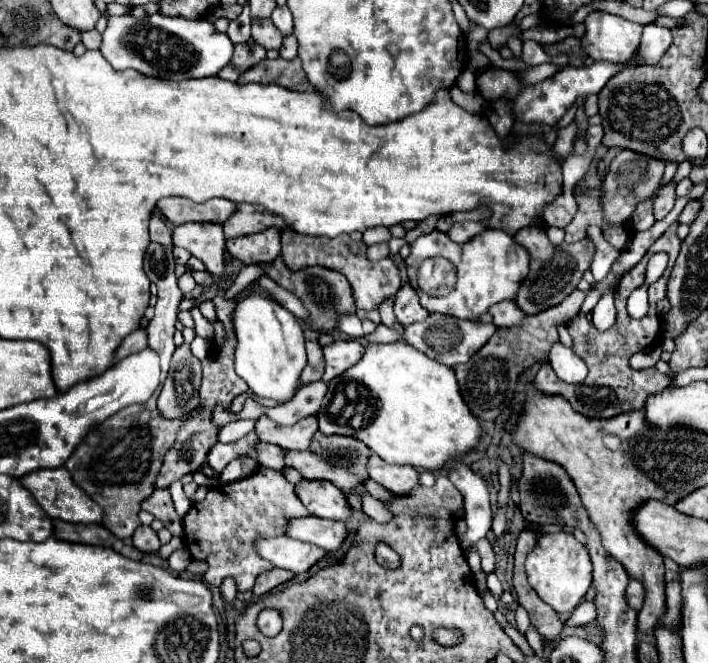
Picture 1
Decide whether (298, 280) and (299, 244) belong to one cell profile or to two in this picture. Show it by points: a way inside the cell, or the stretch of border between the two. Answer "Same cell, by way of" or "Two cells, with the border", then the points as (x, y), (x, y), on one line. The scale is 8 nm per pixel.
Two cells, with the border (280, 256), (283, 257), (287, 267), (290, 267), (293, 271), (304, 269), (308, 266), (321, 266), (342, 273), (351, 284), (354, 306), (357, 311)

